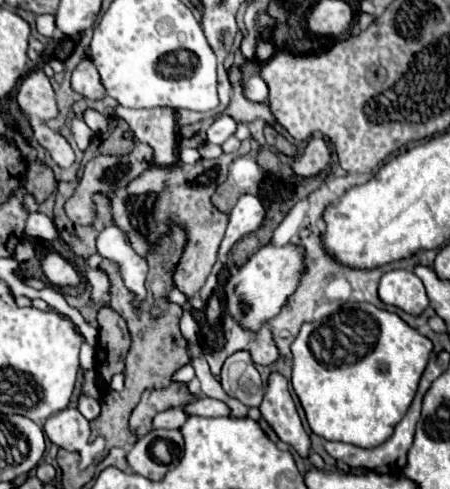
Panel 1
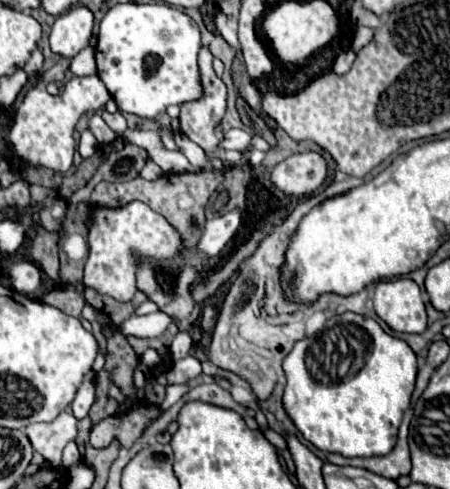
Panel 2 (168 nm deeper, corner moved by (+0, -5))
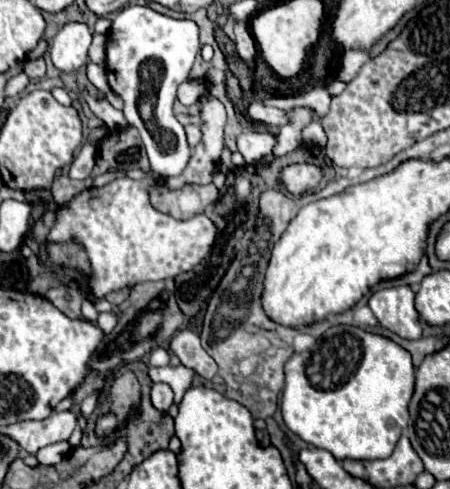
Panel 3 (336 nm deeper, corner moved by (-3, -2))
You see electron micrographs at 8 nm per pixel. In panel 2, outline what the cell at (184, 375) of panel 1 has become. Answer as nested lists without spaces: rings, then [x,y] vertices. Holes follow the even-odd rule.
[[[161,375],[157,383],[165,387],[165,401],[163,401],[163,409],[167,409],[169,405],[173,405],[177,399],[181,399],[181,397],[183,397],[185,393],[189,393],[189,389],[191,389],[187,383],[181,383],[181,385],[173,385],[173,383],[169,383],[169,381],[165,379],[165,375]]]

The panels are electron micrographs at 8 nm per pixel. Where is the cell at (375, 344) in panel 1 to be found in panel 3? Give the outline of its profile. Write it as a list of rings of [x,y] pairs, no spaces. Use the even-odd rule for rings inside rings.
[[[332,326],[330,330],[326,330],[326,334],[318,340],[316,348],[314,350],[308,350],[308,352],[300,352],[300,354],[294,354],[288,362],[286,362],[286,386],[284,386],[284,392],[282,392],[282,402],[280,402],[280,410],[282,410],[282,418],[284,418],[284,424],[288,426],[288,430],[292,430],[296,436],[300,436],[304,442],[316,446],[316,448],[324,448],[328,450],[338,462],[350,458],[350,460],[378,460],[378,458],[388,458],[394,448],[396,448],[396,442],[408,422],[408,404],[410,404],[410,398],[412,398],[412,390],[414,390],[414,366],[412,366],[412,358],[410,354],[400,348],[398,344],[394,344],[392,340],[388,338],[382,338],[378,334],[370,334],[370,332],[364,332],[362,328],[356,328],[356,326]]]

